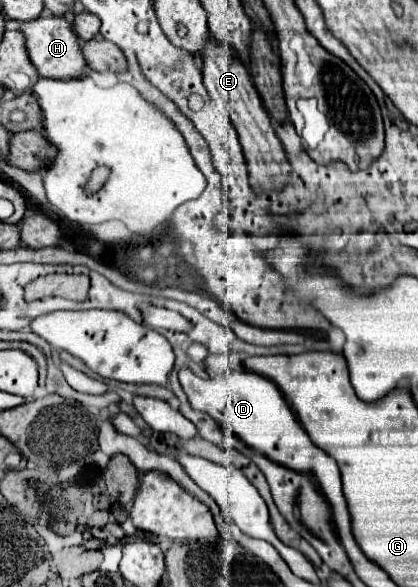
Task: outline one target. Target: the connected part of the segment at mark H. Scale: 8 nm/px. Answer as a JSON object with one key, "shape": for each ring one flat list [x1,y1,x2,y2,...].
{"shape":[[39,16,37,20,25,22,21,26,21,32,27,38,27,52,31,62,35,64,37,72,45,78,57,78,57,80,71,80,81,78,87,62,83,56,83,48,79,44,79,36,73,32,73,26,65,18,57,16]]}

